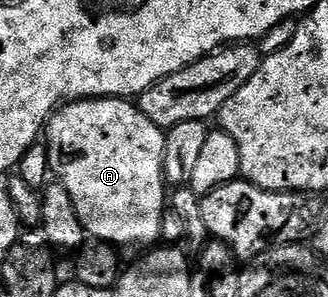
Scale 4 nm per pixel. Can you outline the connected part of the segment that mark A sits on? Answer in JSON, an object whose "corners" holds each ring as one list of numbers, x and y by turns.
{"corners":[[123,97,68,101,48,119,45,146,51,175,73,197,77,217,90,238,110,243,116,249,147,249,160,242,159,229,169,203,169,187,163,178,165,131,153,125,134,102]]}

